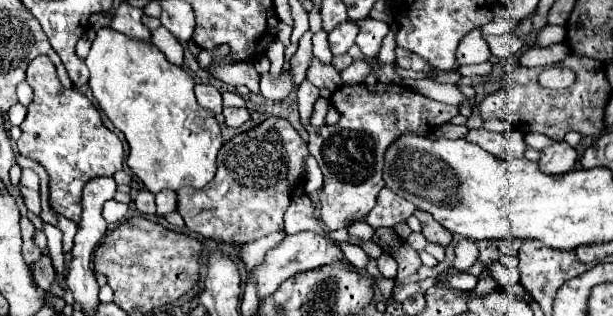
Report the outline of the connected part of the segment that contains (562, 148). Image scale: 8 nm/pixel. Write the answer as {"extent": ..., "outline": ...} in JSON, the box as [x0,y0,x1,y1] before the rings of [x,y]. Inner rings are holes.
{"extent":[537,141,579,175],"outline":[[[557,141],[557,143],[553,143],[541,151],[537,165],[543,173],[559,175],[559,173],[571,171],[577,157],[579,157],[577,151],[567,141]]]}

